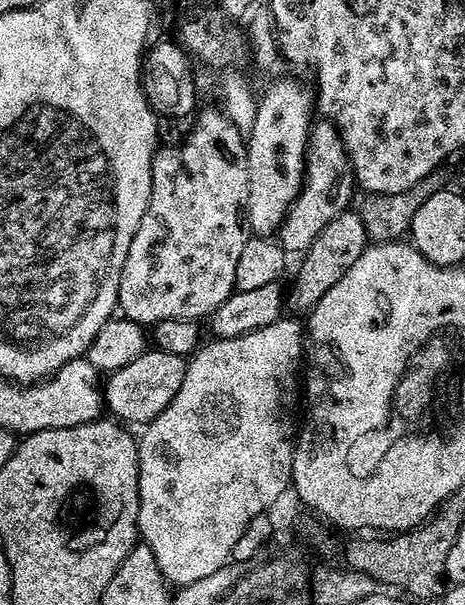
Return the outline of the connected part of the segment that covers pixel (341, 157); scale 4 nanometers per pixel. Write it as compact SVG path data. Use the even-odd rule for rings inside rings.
M327 121L313 122L308 132L308 152L304 155L304 183L298 197L290 205L278 232L278 242L285 252L303 253L309 245L334 221L334 217L349 210L354 192L352 166L344 148L344 142L336 126Z

